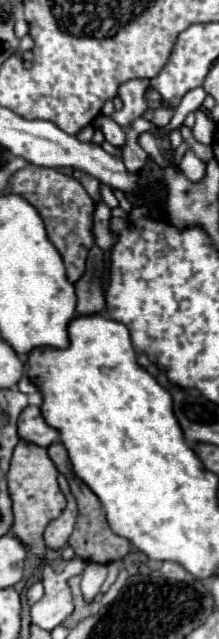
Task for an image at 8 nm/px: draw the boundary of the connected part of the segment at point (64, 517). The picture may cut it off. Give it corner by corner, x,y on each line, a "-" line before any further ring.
59,475
59,487
61,487
65,499
67,499
67,507
57,519
53,519
47,525
47,529
43,533
47,549
53,549
53,551
59,551
59,549
67,547
67,539
73,533
73,525
75,525
75,517
77,517
77,503
75,503
75,497
71,495
63,475

